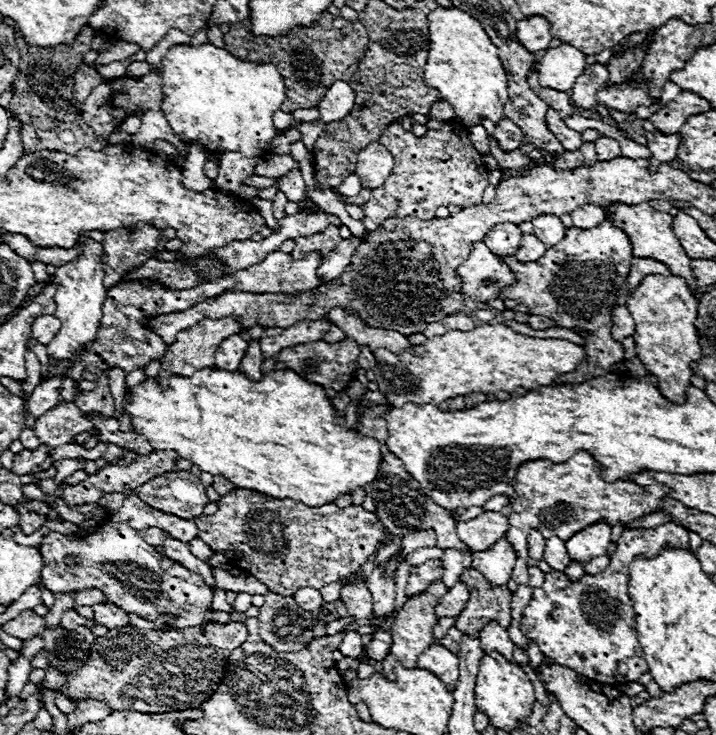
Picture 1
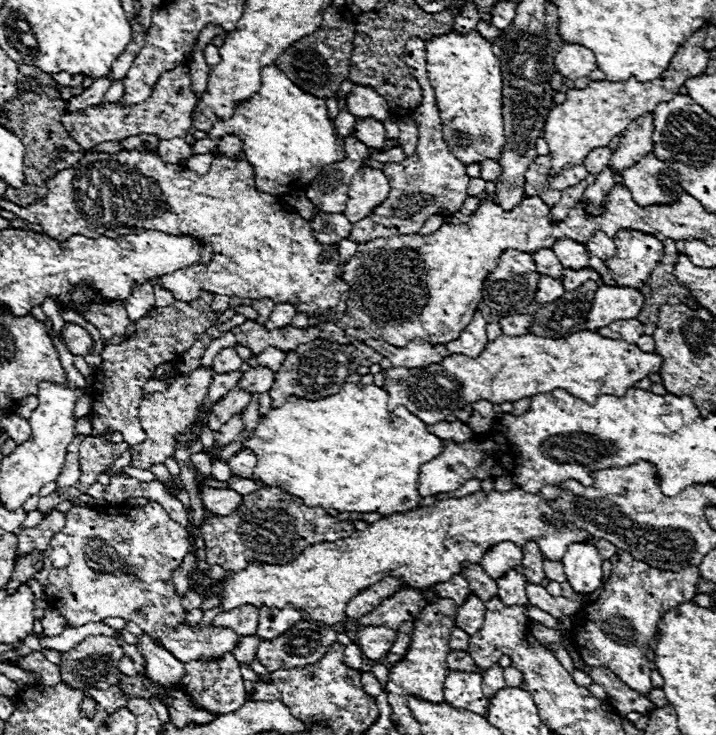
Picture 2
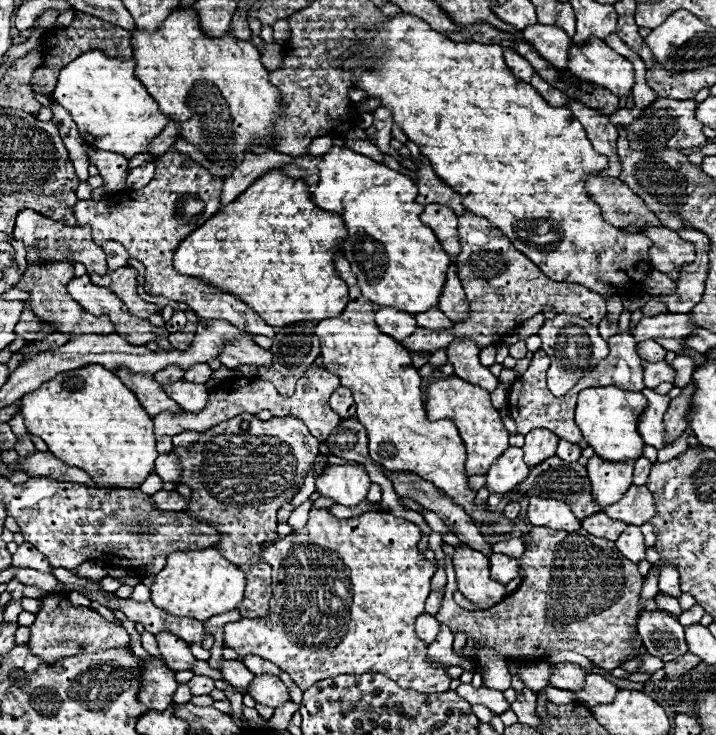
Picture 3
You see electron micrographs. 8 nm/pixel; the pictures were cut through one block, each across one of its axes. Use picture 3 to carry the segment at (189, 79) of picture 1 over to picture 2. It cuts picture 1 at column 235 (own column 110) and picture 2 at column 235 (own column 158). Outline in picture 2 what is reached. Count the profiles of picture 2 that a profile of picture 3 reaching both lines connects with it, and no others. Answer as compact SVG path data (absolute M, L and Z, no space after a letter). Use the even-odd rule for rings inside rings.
M276 66L262 68L260 76L260 90L250 100L242 102L230 120L219 120L205 139L196 140L193 152L208 153L216 148L224 134L236 134L244 142L242 152L254 166L256 190L274 196L306 190L322 166L344 160L344 138L336 136L324 100L296 88L296 84L292 84L292 80L288 80L288 76Z

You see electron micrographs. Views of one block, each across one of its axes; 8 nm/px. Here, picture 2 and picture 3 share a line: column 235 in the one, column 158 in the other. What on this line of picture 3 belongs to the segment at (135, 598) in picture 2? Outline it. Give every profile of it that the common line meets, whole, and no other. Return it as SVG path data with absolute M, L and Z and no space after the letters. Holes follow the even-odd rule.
M158 632L156 634L156 640L158 640L158 648L160 648L160 654L166 662L166 666L174 672L180 672L180 670L190 670L192 664L194 664L194 656L190 652L190 646L172 636L170 632Z

